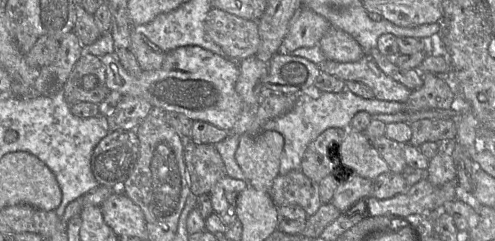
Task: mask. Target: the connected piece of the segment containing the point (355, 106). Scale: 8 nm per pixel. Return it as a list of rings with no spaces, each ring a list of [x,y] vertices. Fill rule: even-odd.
[[[348,89],[338,93],[315,92],[296,95],[294,107],[287,113],[268,121],[264,130],[279,132],[284,137],[284,148],[280,159],[279,174],[285,175],[291,170],[299,170],[307,146],[328,128],[349,129],[352,118],[360,111],[374,114],[394,114],[403,112],[405,103],[384,101],[377,98],[365,99]]]

